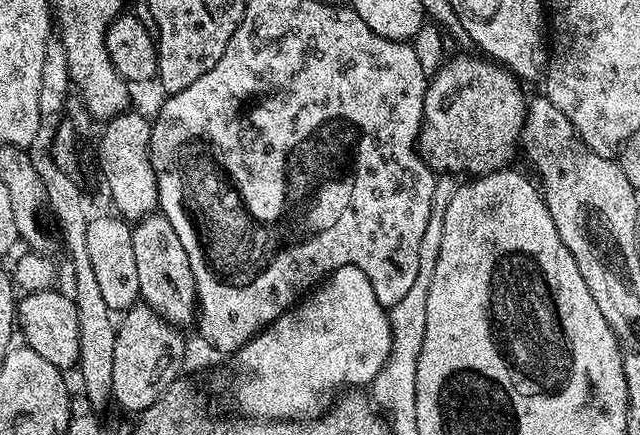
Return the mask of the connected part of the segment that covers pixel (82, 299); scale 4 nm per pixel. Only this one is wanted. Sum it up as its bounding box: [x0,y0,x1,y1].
[27,37,118,409]

